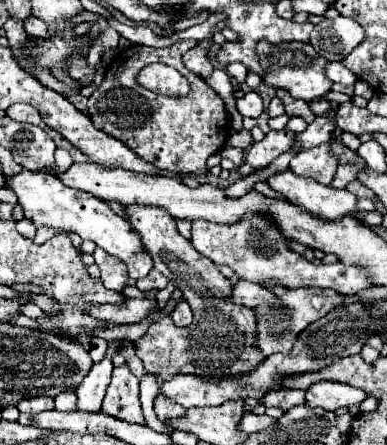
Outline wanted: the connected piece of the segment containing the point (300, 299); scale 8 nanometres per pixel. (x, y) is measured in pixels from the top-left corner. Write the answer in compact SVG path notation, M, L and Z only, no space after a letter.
M268 287L274 295L278 295L284 307L258 307L254 309L258 315L258 345L264 355L272 353L288 353L292 349L294 337L304 331L312 321L324 317L336 303L342 303L344 297L332 289L284 289L284 287Z

